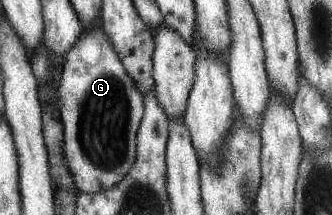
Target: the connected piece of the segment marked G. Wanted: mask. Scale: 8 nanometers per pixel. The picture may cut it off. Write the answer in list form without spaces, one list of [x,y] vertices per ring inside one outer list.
[[[100,24],[83,29],[63,56],[55,94],[57,114],[62,125],[61,153],[76,190],[93,195],[113,187],[126,176],[135,159],[135,134],[143,115],[143,96],[126,74]]]

